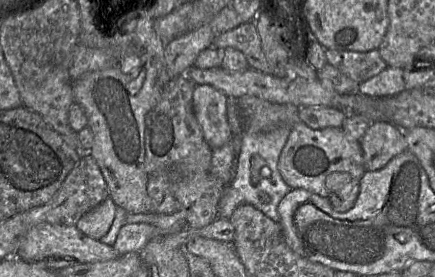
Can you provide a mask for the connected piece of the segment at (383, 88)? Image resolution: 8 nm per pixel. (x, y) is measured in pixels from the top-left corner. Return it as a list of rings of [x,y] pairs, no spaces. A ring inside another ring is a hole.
[[[387,67],[378,75],[359,83],[358,93],[369,97],[398,95],[406,89],[403,74],[402,68]]]

